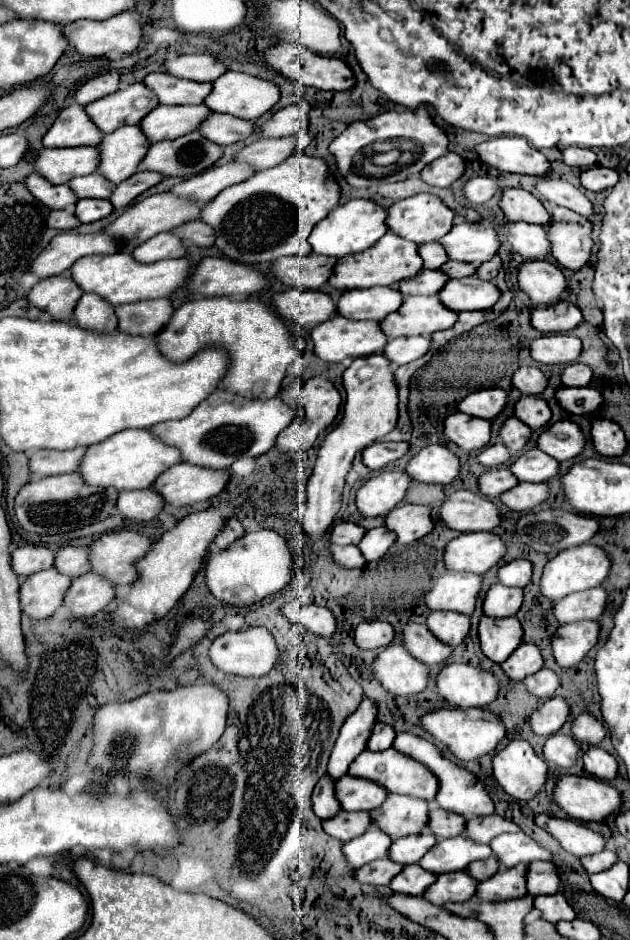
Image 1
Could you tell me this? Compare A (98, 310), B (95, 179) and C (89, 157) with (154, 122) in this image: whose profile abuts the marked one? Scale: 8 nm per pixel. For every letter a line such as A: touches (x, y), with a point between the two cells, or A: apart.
A: apart
B: apart
C: apart

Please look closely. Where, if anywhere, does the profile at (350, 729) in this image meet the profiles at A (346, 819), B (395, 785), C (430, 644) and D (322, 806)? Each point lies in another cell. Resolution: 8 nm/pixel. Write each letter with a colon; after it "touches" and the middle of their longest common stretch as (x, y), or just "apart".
A: apart
B: touches (353, 760)
C: apart
D: touches (330, 777)

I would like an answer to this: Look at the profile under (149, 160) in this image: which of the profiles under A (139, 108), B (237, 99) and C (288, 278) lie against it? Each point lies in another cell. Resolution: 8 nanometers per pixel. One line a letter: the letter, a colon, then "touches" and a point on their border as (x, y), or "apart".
A: apart
B: apart
C: apart

